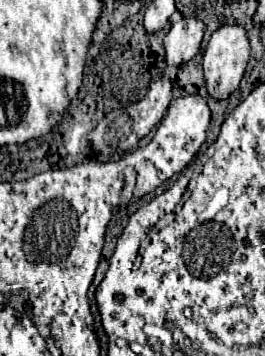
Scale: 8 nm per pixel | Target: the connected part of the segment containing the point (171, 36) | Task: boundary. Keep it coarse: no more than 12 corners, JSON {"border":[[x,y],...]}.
{"border":[[182,17],[164,37],[164,61],[180,67],[196,57],[204,23]]}

